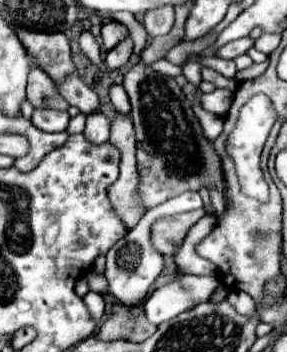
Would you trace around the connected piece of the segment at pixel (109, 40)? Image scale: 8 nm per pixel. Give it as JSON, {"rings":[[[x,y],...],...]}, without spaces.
{"rings":[[[108,21],[108,23],[102,25],[102,41],[104,41],[102,45],[104,45],[106,51],[110,51],[112,47],[116,47],[116,43],[128,39],[128,35],[130,33],[128,33],[126,25],[122,25],[118,21]]]}

